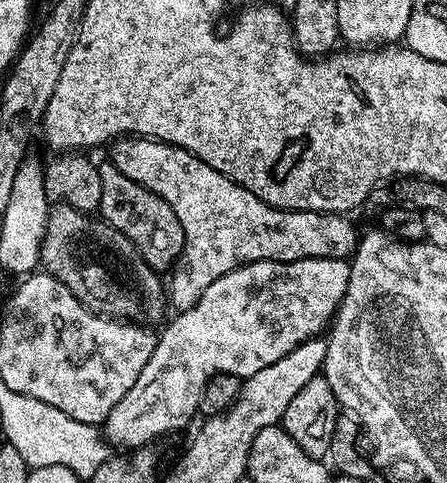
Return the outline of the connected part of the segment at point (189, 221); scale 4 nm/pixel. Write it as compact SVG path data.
M119 138L109 145L108 151L109 163L115 164L121 172L128 174L132 182L140 182L148 190L162 196L164 202L168 202L168 206L176 210L180 226L184 226L186 245L172 269L172 296L173 299L175 296L179 300L179 305L200 302L200 294L204 294L204 290L208 290L208 286L212 286L216 278L228 274L233 268L252 264L255 260L311 260L321 256L350 258L358 248L360 232L359 229L354 229L349 215L337 212L287 212L284 208L274 208L256 198L256 194L244 190L244 186L220 174L220 170L212 170L212 166L175 144L145 138Z

